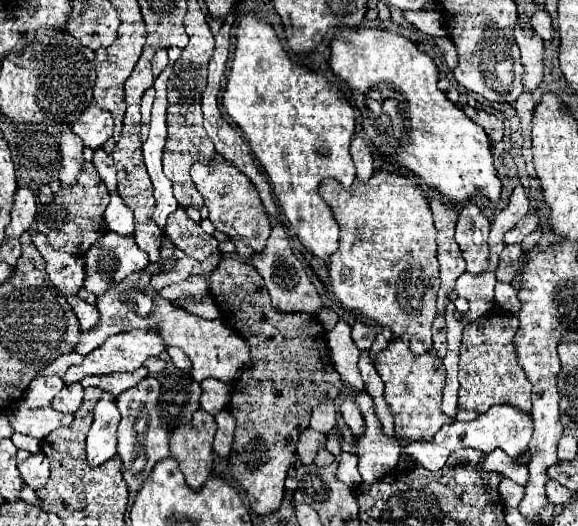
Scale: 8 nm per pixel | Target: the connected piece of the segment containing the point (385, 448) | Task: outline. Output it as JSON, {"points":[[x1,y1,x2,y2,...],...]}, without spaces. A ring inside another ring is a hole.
{"points":[[356,396,356,404,360,406,362,410,362,416,364,416,364,422,366,422,366,432,360,440,356,440,356,446,358,446,358,470,360,470,360,476,366,484,374,484,376,480,384,478,384,474,388,474,392,468,396,468,398,460,400,460,400,442,396,436,386,436,382,432,382,424,374,412,374,402,372,400,358,400]]}

